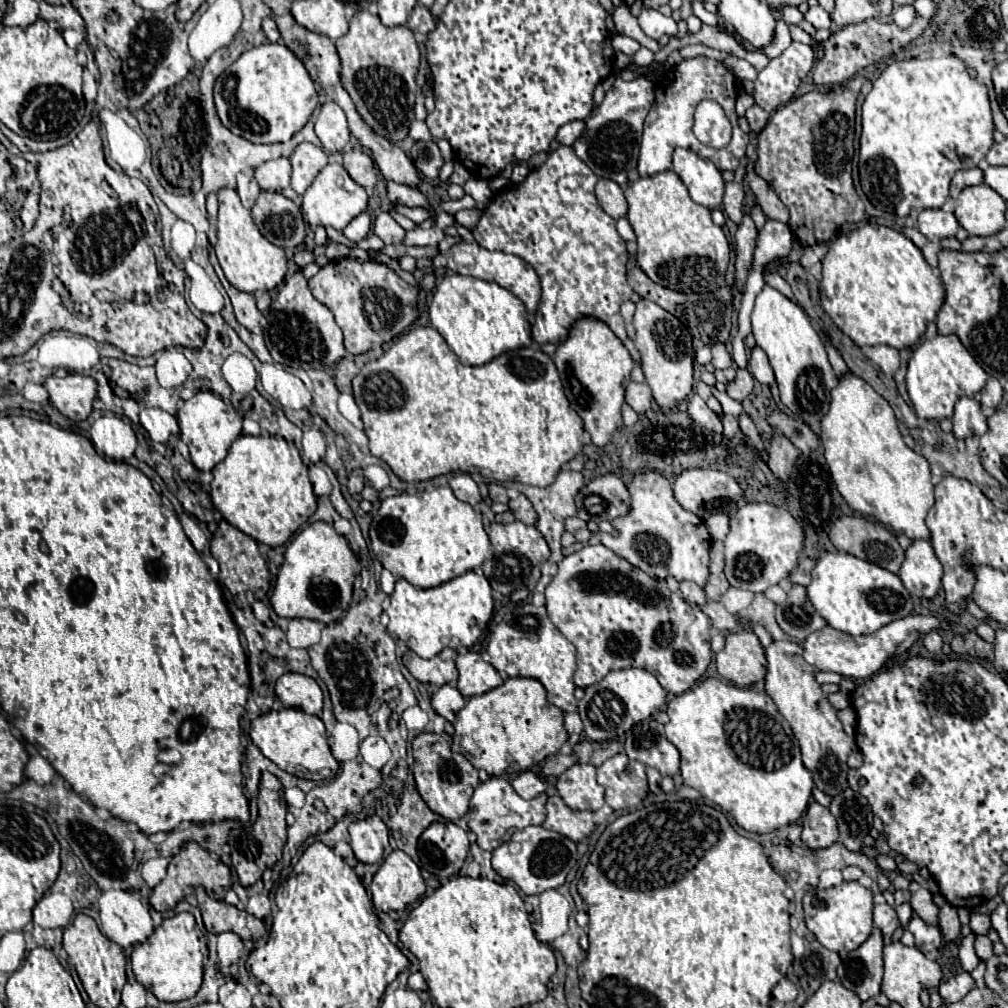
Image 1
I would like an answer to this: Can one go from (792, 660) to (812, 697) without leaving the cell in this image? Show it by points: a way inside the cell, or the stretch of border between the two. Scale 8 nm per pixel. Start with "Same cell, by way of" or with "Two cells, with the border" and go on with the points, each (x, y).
Same cell, by way of (801, 682), (810, 694)

